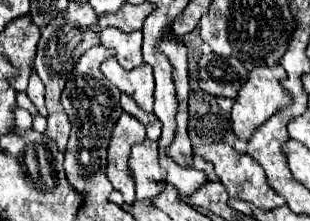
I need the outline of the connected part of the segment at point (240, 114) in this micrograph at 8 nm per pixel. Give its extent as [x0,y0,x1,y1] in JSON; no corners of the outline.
[232,66,292,142]

